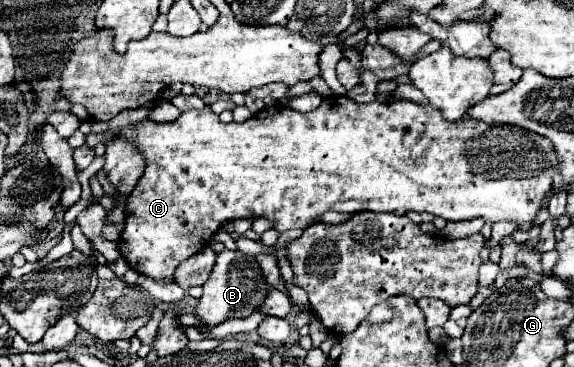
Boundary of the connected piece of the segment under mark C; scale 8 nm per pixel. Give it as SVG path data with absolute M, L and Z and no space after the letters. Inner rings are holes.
M328 96L322 100L322 104L312 110L312 112L296 112L288 106L282 104L274 104L268 108L262 108L258 114L254 114L250 120L236 124L222 124L218 120L216 114L210 112L210 108L202 108L202 110L188 110L182 112L180 118L176 122L170 124L156 124L152 120L142 120L138 124L130 124L118 132L104 132L104 134L90 134L86 138L88 146L96 146L98 142L108 142L114 136L126 136L146 158L146 170L144 176L140 178L140 182L134 188L134 196L128 196L126 200L126 222L124 222L124 230L120 234L118 240L118 248L122 258L128 262L128 266L144 276L150 278L172 278L174 270L178 268L178 264L190 256L194 256L198 250L202 250L214 236L214 232L232 220L238 218L268 218L274 224L274 230L284 232L284 230L292 230L292 228L306 228L314 222L314 218L322 216L328 210L334 212L344 212L344 214L356 214L356 212L392 212L398 216L404 216L408 212L428 212L434 216L440 216L444 220L468 220L468 218L476 218L480 216L486 222L500 222L500 220L512 220L520 224L520 230L530 230L532 228L532 220L534 216L540 212L540 204L546 196L546 192L552 186L552 176L556 172L556 152L552 150L552 142L530 132L530 130L522 130L518 126L510 126L510 124L486 124L486 122L478 122L474 118L460 118L456 122L446 122L442 118L442 112L436 106L422 106L422 104L414 104L410 100L402 100L396 96L376 96L370 104L360 104L354 102L348 96Z

